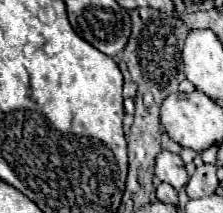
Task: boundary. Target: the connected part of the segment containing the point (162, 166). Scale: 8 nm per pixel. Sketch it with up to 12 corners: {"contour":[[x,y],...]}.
{"contour":[[162,150],[156,176],[176,190],[188,182],[182,158]]}

